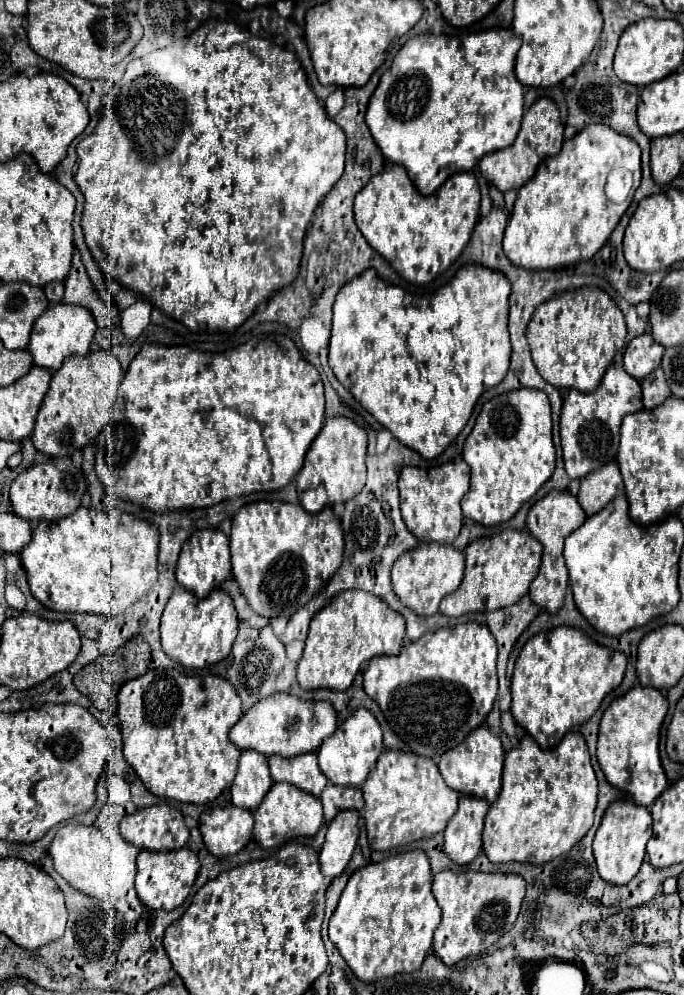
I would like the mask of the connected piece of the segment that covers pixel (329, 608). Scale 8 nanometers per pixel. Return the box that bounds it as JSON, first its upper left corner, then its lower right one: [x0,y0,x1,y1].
[297,590,403,692]

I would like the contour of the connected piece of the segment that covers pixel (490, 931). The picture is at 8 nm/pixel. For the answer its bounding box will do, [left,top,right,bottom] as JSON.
[433,870,525,966]

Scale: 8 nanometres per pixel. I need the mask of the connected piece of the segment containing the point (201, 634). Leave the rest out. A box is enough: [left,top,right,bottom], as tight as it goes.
[161,588,239,668]

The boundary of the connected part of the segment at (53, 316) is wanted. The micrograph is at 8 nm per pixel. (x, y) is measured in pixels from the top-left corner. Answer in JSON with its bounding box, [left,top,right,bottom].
[27,304,97,372]

